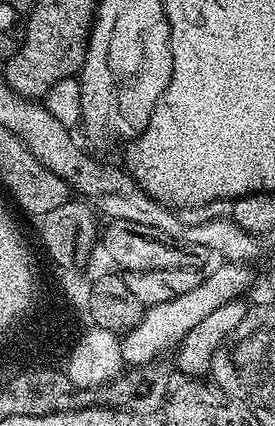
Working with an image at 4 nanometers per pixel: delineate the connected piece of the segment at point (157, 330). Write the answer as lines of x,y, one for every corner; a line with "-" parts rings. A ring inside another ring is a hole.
222,261
220,265
202,277
199,288
191,288
191,292
183,292
183,296
175,296
175,300
166,300
163,304
148,307
139,324
125,331
120,341
121,360
126,367
146,366
147,363
156,362
168,355
165,353
169,349
172,351
180,347
187,332
191,332
191,328
195,328
195,324
201,323
208,314
215,312
215,308
227,304
232,298
241,298
244,295
244,290
253,282
250,267
244,262

